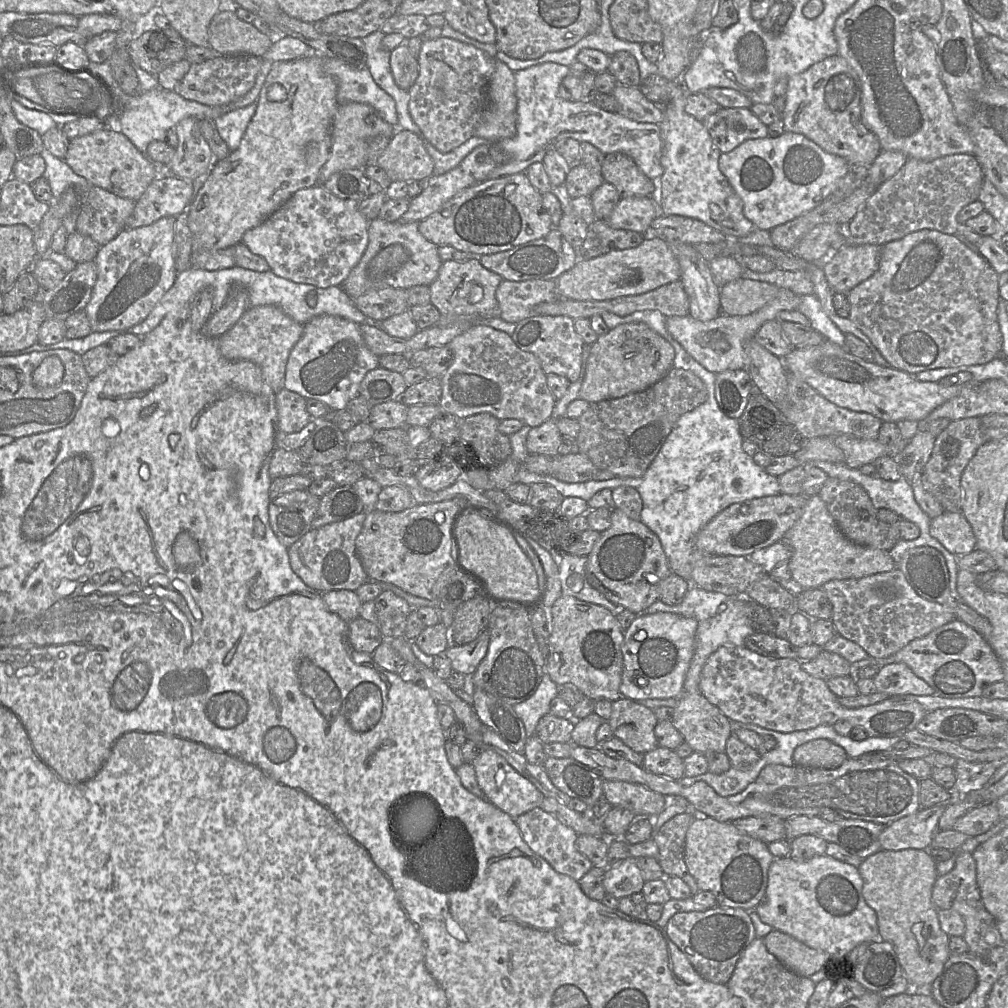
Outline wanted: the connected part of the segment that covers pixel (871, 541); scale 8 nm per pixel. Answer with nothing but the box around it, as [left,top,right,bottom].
[818,477,900,551]

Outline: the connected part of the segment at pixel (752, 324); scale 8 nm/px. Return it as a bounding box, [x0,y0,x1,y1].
[666,288,801,374]

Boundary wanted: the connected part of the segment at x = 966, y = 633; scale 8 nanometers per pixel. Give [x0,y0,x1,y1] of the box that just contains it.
[851,618,1004,698]

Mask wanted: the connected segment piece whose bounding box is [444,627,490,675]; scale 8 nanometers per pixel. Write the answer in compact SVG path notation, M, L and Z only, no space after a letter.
M488 627L472 642L465 645L451 644L444 652L453 671L473 675L485 657L490 642Z

